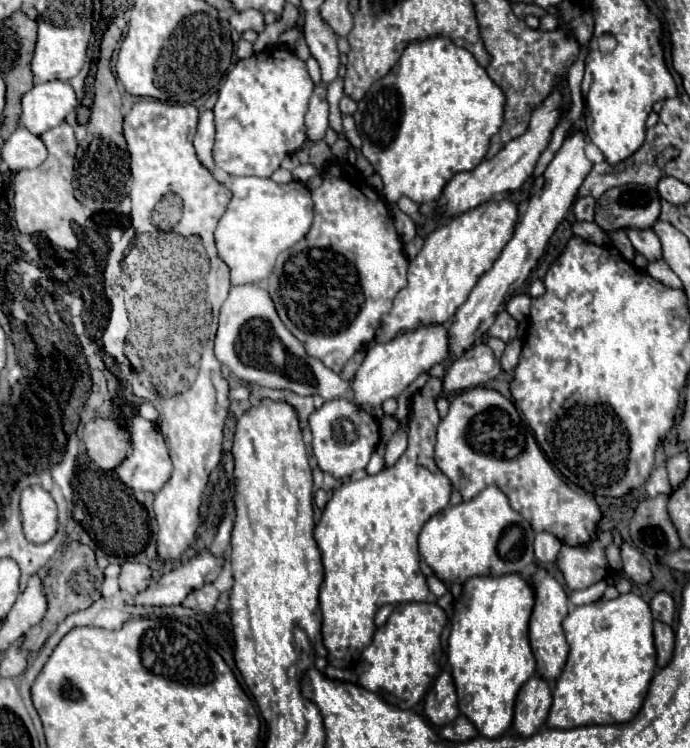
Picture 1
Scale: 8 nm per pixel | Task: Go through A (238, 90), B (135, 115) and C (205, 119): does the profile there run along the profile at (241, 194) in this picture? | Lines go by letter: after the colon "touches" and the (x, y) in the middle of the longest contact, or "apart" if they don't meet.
A: touches (249, 175)
B: touches (215, 229)
C: apart

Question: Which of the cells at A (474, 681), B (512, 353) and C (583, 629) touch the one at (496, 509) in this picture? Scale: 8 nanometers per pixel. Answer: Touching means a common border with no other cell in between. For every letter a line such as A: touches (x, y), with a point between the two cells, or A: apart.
A: touches (490, 573)
B: apart
C: apart

